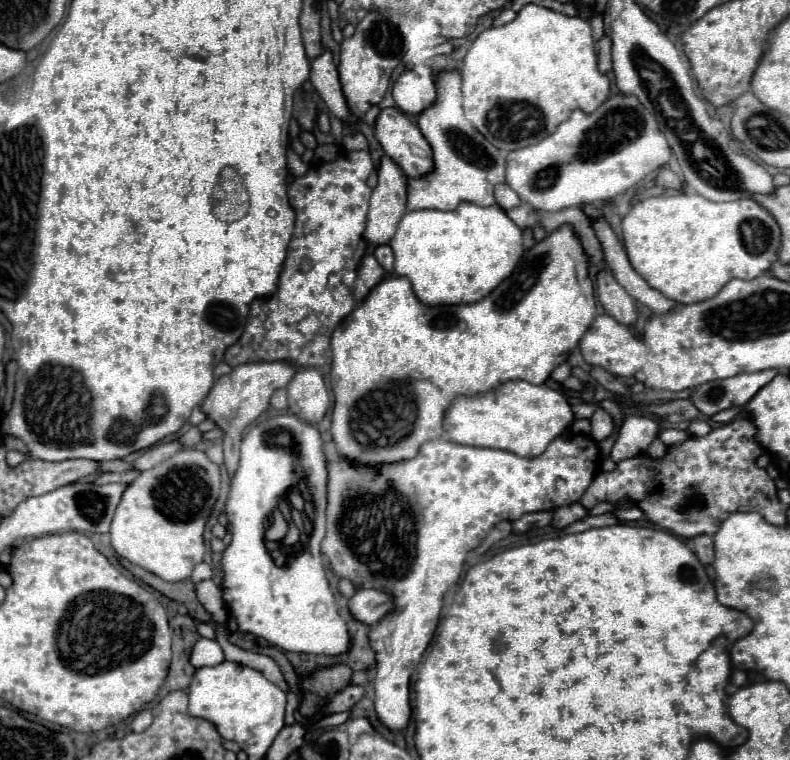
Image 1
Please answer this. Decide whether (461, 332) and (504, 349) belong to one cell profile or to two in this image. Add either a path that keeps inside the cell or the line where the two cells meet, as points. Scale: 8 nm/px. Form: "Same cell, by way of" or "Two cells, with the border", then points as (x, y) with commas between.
Same cell, by way of (481, 348)

